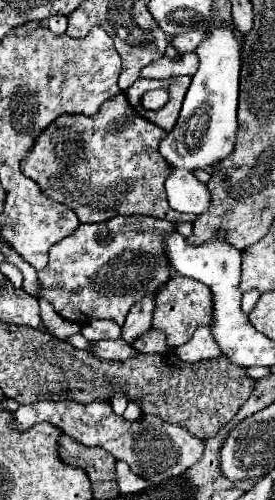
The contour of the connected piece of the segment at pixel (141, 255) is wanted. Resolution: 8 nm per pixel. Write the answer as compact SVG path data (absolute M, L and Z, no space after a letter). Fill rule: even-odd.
M119 215L107 223L79 225L73 235L61 239L49 249L49 263L43 271L37 273L37 281L41 287L39 299L49 301L55 307L55 311L61 313L61 317L75 321L79 325L85 325L87 321L95 319L111 319L117 325L123 325L127 311L141 297L145 297L145 293L153 293L171 279L173 269L167 265L167 259L159 249L159 233L167 235L171 231L175 231L171 221L143 215L131 215L131 217Z

